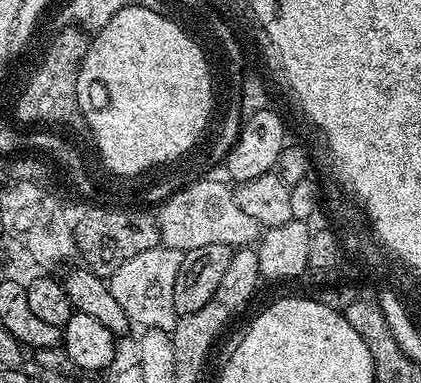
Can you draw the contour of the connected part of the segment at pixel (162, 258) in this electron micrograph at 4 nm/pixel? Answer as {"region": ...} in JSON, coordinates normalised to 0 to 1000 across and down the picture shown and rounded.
{"region":[[[352,650],[321,666],[321,676],[302,676],[283,708],[257,723],[264,770],[273,770],[283,802],[292,802],[318,851],[335,849],[337,862],[382,859],[409,872],[425,836],[416,812],[416,728],[425,718],[432,668],[428,650]]]}

